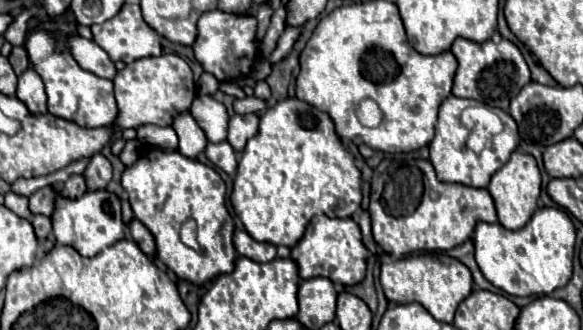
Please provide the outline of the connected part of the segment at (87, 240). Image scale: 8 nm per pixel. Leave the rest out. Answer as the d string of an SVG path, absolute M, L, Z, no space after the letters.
M106 190L86 192L84 196L76 200L66 200L60 196L56 200L56 210L52 214L52 228L54 228L54 236L58 244L72 246L82 256L96 256L106 246L124 238L120 198Z

